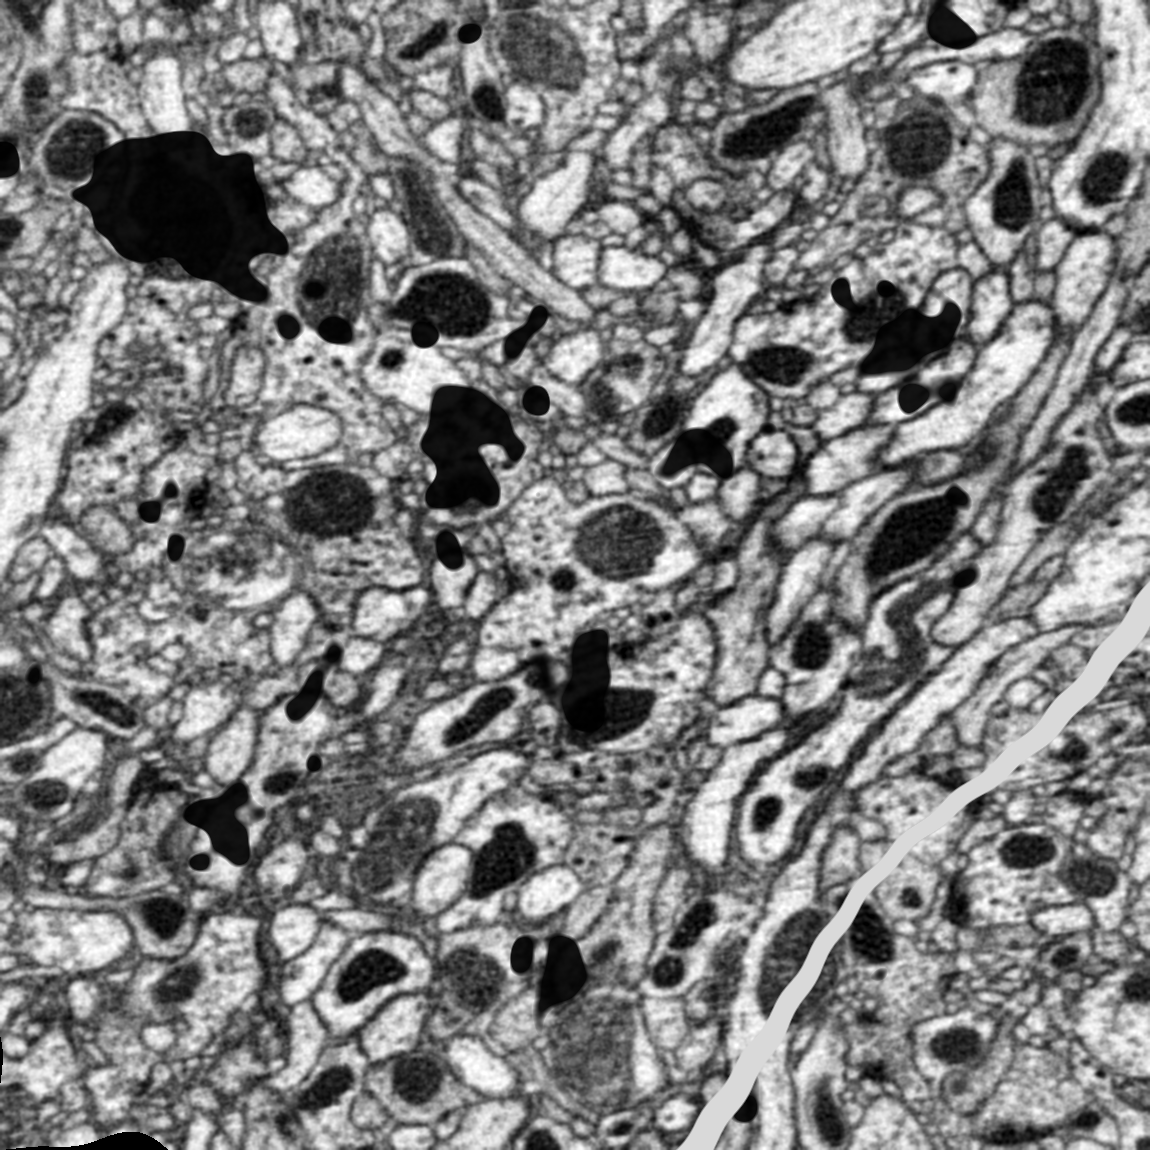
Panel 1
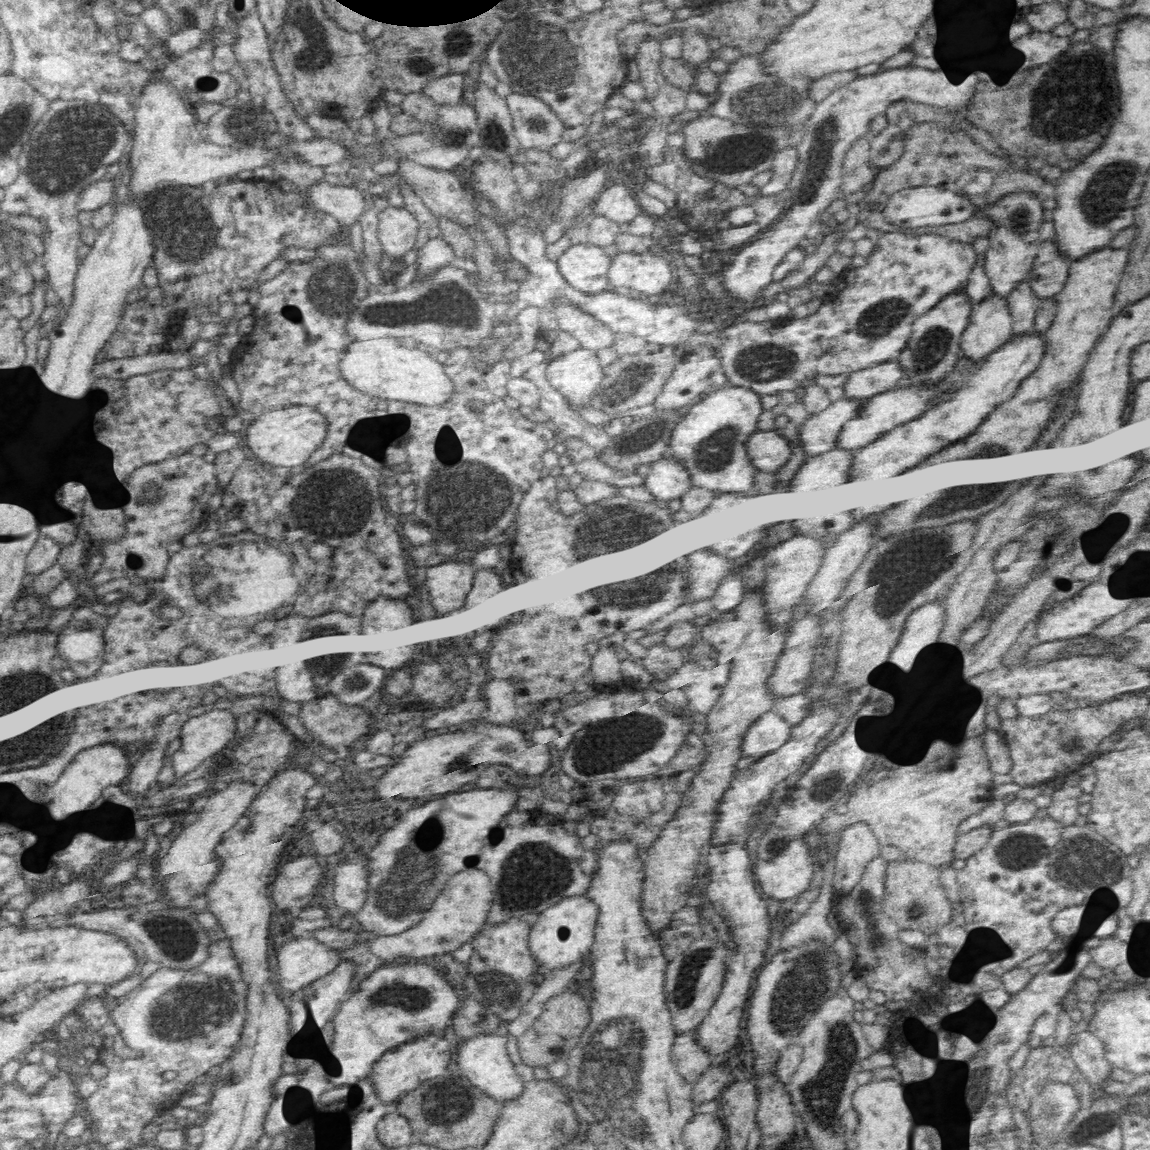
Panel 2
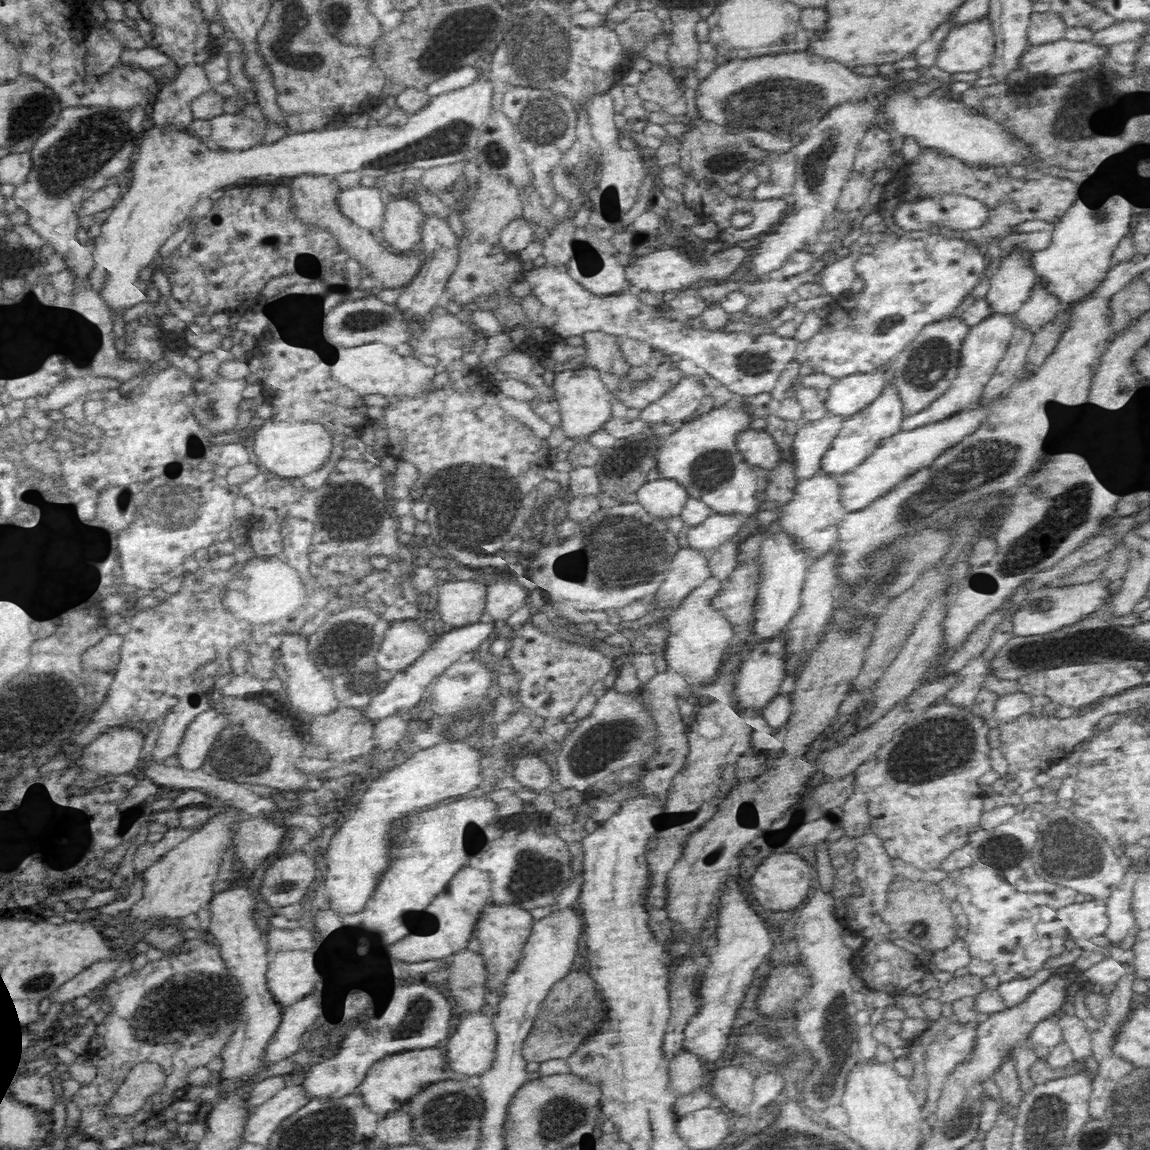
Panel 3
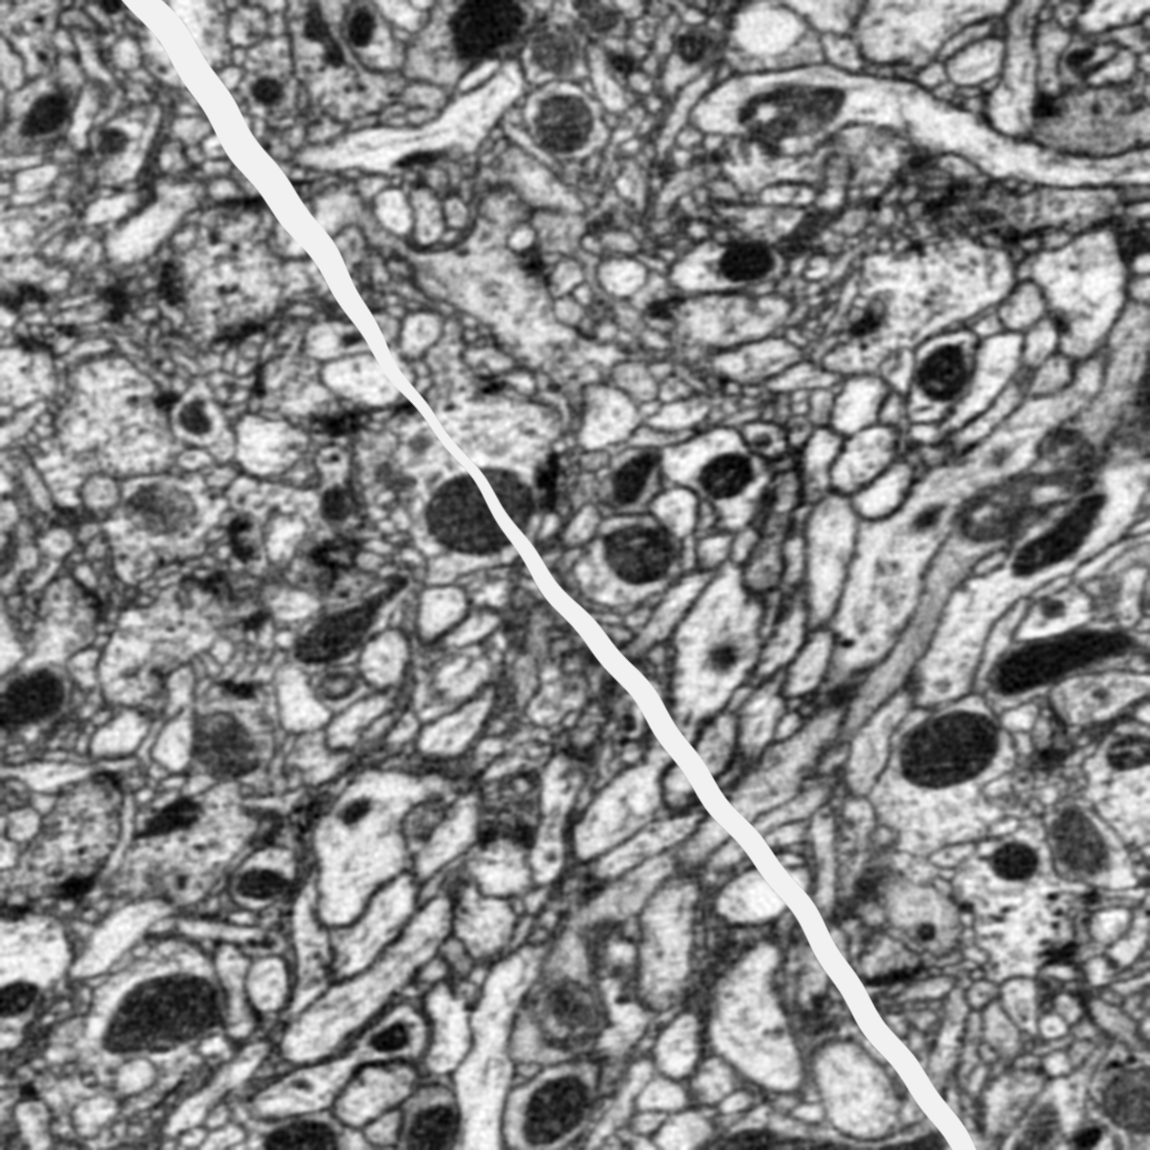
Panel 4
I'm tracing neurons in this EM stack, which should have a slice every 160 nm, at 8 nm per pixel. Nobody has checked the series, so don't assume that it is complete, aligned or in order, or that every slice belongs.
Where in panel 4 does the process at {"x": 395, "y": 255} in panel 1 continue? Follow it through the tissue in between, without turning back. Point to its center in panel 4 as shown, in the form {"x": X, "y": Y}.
{"x": 430, "y": 221}

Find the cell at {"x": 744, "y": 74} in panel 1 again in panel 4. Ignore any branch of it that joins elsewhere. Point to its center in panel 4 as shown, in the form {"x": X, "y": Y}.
{"x": 907, "y": 21}

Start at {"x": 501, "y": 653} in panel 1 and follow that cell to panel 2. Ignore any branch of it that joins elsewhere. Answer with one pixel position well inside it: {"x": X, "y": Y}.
{"x": 501, "y": 695}

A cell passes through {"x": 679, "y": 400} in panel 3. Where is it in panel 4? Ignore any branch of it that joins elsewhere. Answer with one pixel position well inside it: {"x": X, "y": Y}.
{"x": 672, "y": 417}

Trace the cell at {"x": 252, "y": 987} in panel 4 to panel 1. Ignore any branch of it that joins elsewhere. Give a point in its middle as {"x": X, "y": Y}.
{"x": 293, "y": 929}

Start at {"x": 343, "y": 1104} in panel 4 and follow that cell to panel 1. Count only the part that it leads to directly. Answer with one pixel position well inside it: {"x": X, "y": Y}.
{"x": 398, "y": 1029}

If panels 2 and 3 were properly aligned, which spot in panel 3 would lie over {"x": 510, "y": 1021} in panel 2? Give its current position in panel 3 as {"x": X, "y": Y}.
{"x": 508, "y": 1018}

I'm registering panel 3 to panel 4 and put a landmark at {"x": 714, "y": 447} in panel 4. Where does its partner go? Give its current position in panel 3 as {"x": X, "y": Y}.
{"x": 696, "y": 449}

